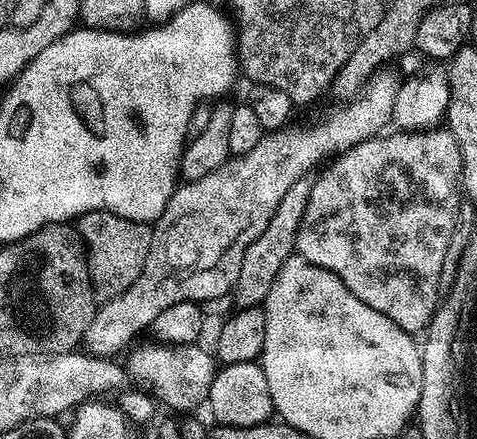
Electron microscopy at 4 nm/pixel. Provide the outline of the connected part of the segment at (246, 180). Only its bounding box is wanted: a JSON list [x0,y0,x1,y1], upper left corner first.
[85,95,392,357]

